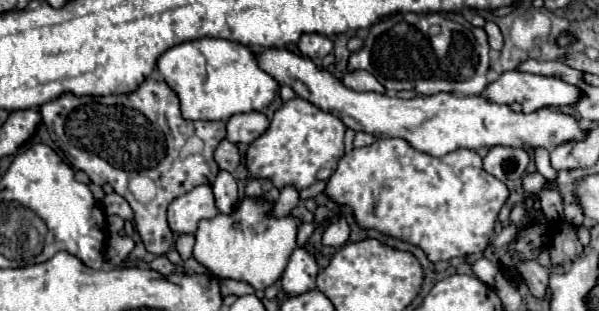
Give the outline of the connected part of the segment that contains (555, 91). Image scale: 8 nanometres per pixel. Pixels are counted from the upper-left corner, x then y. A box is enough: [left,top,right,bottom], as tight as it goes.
[485,71,583,113]

